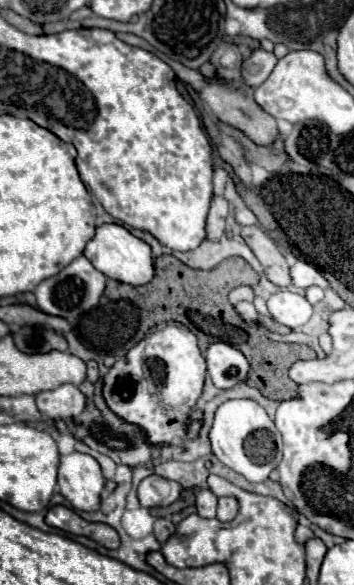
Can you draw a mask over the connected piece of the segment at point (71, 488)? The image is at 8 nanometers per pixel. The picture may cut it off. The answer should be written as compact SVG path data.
M74 451L60 459L58 487L76 511L98 509L104 483L106 479L94 457Z

